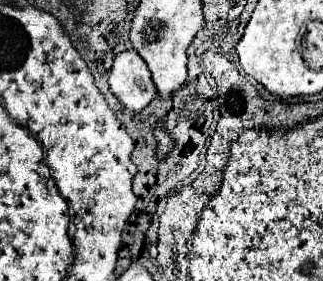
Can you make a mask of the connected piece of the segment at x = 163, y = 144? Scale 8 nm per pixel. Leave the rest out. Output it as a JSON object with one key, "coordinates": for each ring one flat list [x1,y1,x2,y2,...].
{"coordinates":[[162,121,156,125,156,141,158,141,158,145,156,145,156,153,160,155,160,157,164,157,170,149,172,149,172,143,174,143,174,139,162,129,164,125,162,125]]}

